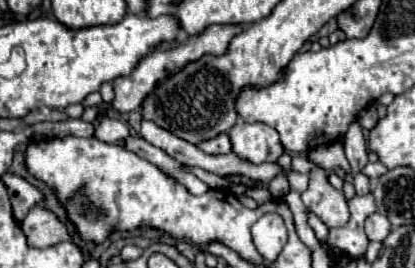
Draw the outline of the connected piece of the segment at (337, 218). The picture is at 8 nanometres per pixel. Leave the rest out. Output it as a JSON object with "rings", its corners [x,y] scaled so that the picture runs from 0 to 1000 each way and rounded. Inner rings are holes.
{"rings":[[[778,627],[745,642],[745,701],[725,724],[740,784],[759,791],[793,851],[831,843],[841,828],[841,769],[827,716],[807,709]]]}

